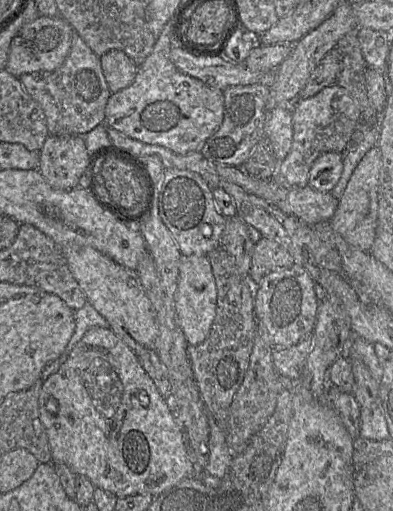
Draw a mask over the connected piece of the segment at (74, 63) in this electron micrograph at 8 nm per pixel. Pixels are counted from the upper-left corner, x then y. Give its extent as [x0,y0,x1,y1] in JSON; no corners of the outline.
[19,31,112,135]

